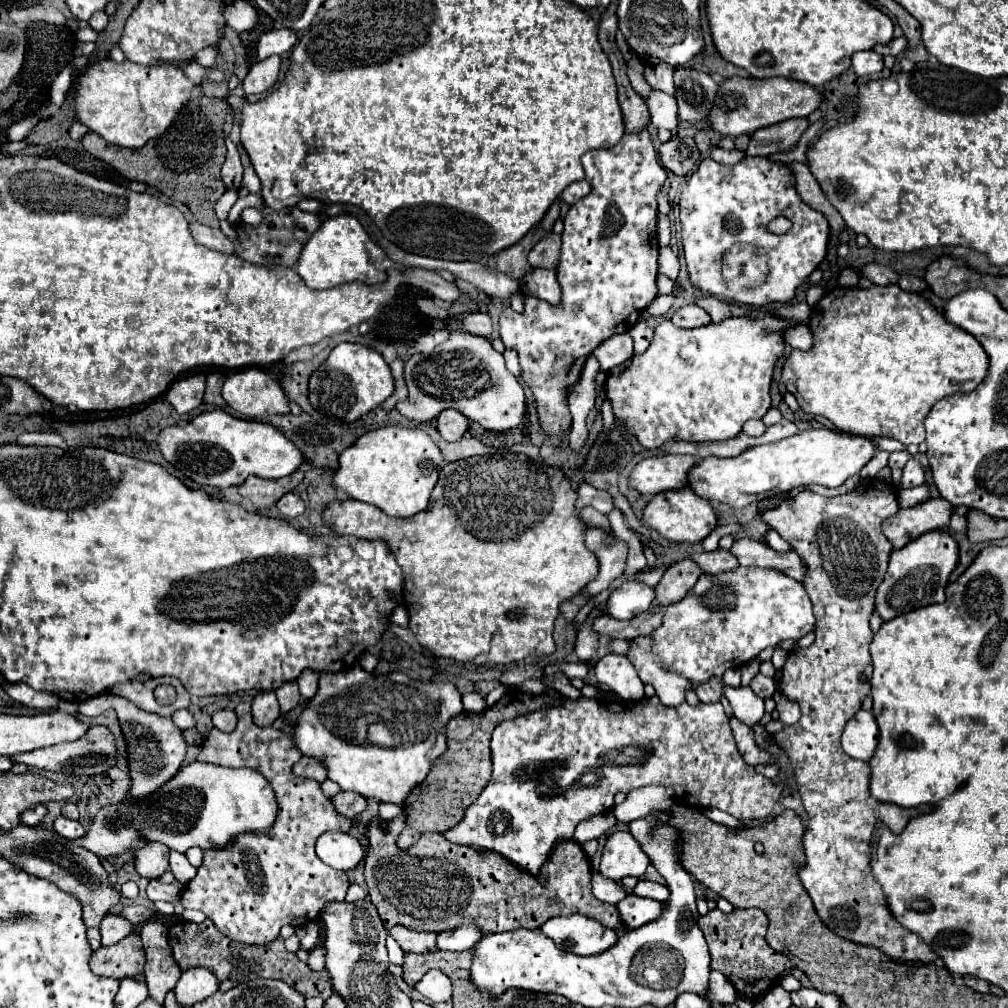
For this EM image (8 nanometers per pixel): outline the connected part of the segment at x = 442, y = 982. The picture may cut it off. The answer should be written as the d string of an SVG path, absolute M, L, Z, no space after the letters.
M432 969L418 983L416 989L430 1001L450 1001L452 999L452 981L444 973Z

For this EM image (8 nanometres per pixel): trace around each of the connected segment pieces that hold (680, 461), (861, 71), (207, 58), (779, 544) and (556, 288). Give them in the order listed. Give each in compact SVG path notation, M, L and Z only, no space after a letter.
M654 455L640 461L628 479L628 487L640 495L652 497L662 491L682 489L688 485L688 471L696 463L690 455Z
M858 51L854 57L852 57L852 69L858 77L866 77L866 75L874 75L874 73L880 73L884 69L884 63L882 63L882 55L878 55L876 51Z
M206 47L206 49L202 49L200 53L196 53L194 61L200 63L200 65L206 65L206 67L212 67L214 61L216 61L216 57L218 57L216 47Z
M768 529L768 531L766 531L766 543L768 543L772 549L776 549L776 551L788 551L788 549L790 549L790 545L784 543L784 539L780 539L780 535L778 535L774 529Z
M534 269L534 273L522 279L522 289L532 297L548 301L550 305L560 305L562 301L562 293L554 269Z

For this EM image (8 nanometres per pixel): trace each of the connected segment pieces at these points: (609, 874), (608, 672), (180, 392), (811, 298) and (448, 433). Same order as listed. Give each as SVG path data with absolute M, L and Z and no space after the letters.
M616 831L606 839L600 873L606 879L622 881L624 877L640 877L644 875L650 859L640 849L640 843L628 831Z
M604 655L594 665L594 673L602 687L608 687L626 701L640 701L644 697L644 685L626 655Z
M192 375L192 377L180 379L172 383L172 387L166 393L166 399L178 413L190 413L202 403L204 385L206 385L204 375Z
M813 285L806 291L806 301L810 307L814 307L824 297L825 290L820 285Z
M448 409L438 415L438 433L446 441L458 441L470 429L470 421L456 409Z

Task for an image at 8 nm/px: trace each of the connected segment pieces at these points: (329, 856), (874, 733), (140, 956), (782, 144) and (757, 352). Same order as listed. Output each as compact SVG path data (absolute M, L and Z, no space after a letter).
M328 831L318 837L316 841L316 855L330 867L338 871L350 871L354 869L362 857L364 849L360 841L348 833L340 831Z
M858 711L844 727L840 745L848 757L868 761L878 745L878 725L872 713Z
M128 935L112 947L100 947L90 957L90 969L102 977L134 977L144 969L144 949L138 935Z
M786 119L784 123L758 129L754 135L750 135L750 145L746 149L746 155L758 157L758 155L774 155L780 151L788 151L798 143L806 127L808 127L806 119Z
M766 313L762 319L730 317L722 323L710 323L696 329L678 329L672 321L662 321L654 329L650 347L642 355L630 357L608 373L606 395L612 403L614 415L626 421L626 427L638 441L654 451L668 439L684 441L724 441L742 431L748 419L762 419L770 409L770 383L774 365L784 353L784 333L800 325L796 319L782 319Z

